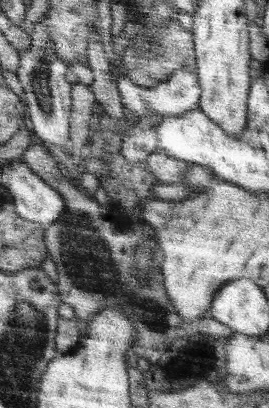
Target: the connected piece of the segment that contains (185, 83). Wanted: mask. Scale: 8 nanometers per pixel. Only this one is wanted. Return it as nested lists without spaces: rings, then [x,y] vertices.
[[[187,66],[177,68],[164,82],[159,82],[155,87],[143,87],[133,84],[122,73],[116,72],[115,82],[120,93],[123,108],[133,121],[146,115],[162,115],[163,118],[178,116],[198,108],[201,86],[197,74]]]

